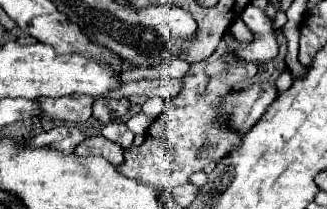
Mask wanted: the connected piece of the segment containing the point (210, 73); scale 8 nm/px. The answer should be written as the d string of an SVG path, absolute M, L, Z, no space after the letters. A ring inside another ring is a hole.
M221 41L209 59L191 65L189 73L183 77L183 89L177 99L151 123L147 141L143 141L143 145L125 149L125 161L117 167L117 171L129 179L149 183L159 191L167 191L185 185L189 175L201 171L207 163L223 159L239 135L229 127L215 127L213 121L217 121L217 105L223 101L225 93L233 89L233 83L237 83L241 77L249 77L253 71L253 63L229 61L229 57L225 57L225 43Z

